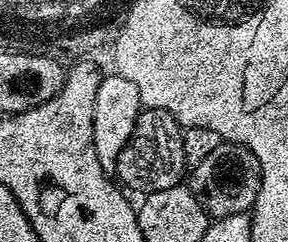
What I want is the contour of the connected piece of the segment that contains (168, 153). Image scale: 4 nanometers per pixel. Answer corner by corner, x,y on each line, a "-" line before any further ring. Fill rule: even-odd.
145,107
141,116
135,121
131,141
123,145
123,153
119,153
117,158
116,174
121,175
120,186
130,192
141,191
142,196
182,186
187,175
182,130
177,118
167,109

